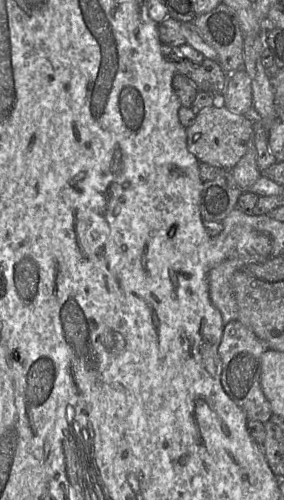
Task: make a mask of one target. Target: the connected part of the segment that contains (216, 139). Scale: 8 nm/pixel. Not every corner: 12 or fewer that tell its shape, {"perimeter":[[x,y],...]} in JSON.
{"perimeter":[[220,102],[186,128],[200,163],[232,170],[253,139],[255,117]]}

